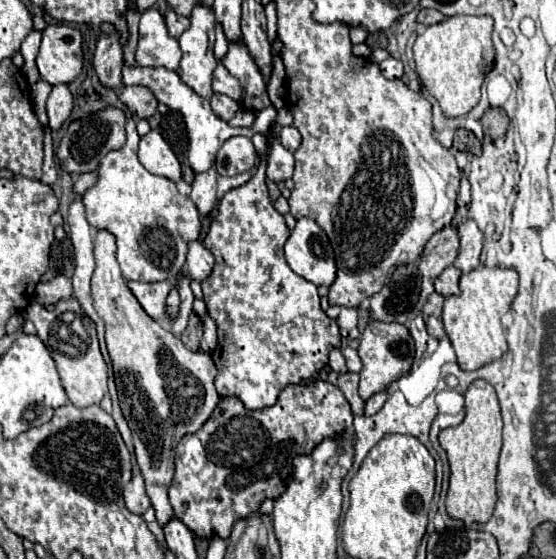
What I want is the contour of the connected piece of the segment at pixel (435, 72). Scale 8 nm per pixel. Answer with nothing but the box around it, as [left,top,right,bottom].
[413,16,493,118]

